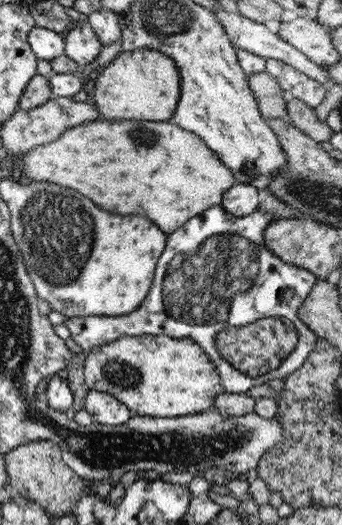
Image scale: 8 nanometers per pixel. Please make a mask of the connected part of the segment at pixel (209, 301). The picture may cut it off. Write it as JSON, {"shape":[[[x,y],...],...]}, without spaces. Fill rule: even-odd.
{"shape":[[[221,205],[207,208],[189,218],[189,221],[183,223],[183,227],[177,227],[173,233],[167,235],[165,249],[157,261],[157,267],[155,267],[155,277],[153,277],[151,289],[147,291],[143,303],[135,311],[119,316],[77,316],[68,318],[61,325],[65,325],[71,333],[72,341],[86,354],[90,353],[91,349],[102,347],[105,343],[110,343],[115,339],[139,335],[163,335],[172,339],[190,340],[215,365],[214,369],[218,374],[219,384],[227,393],[244,393],[253,386],[267,384],[268,381],[275,379],[284,379],[301,366],[307,355],[315,348],[318,340],[312,331],[296,317],[301,301],[305,299],[317,279],[302,267],[283,262],[281,258],[267,249],[267,245],[263,243],[263,230],[271,220],[275,220],[275,217],[271,213],[263,213],[263,211],[234,216],[225,211]],[[273,316],[283,317],[291,322],[298,339],[296,347],[290,355],[283,359],[279,366],[269,372],[267,376],[257,376],[256,378],[245,376],[242,372],[234,369],[230,363],[227,363],[216,351],[214,338],[219,330],[223,330],[225,327],[242,327],[253,321]]]}

